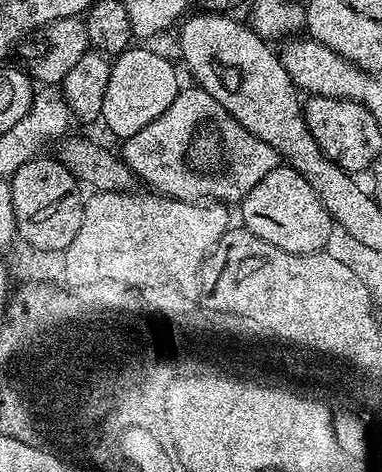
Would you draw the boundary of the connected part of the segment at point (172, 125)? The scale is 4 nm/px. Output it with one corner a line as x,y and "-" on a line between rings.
195,84
189,87
181,89
158,120
123,139
124,147
119,147
118,153
137,179
148,185
145,187
166,198
197,204
205,200
239,203
266,172
281,165
282,159
266,140
246,132
214,96

